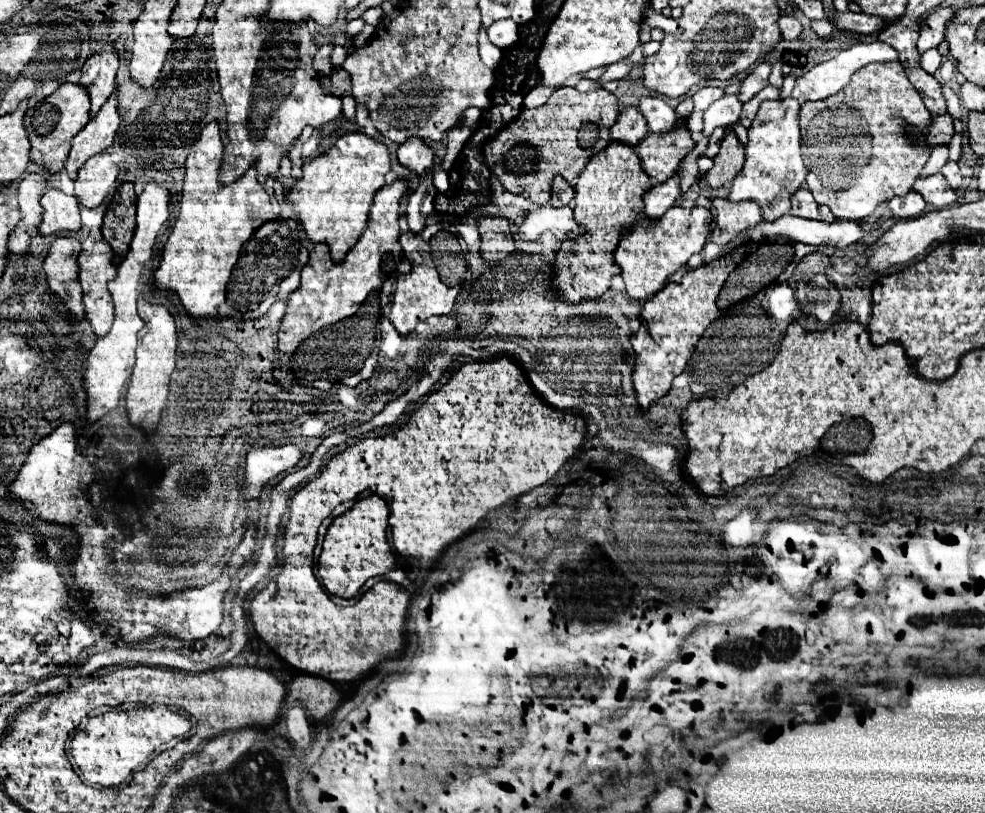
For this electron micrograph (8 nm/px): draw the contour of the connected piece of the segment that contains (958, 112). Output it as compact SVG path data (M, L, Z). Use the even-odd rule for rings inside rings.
M942 84L942 94L946 100L947 112L953 117L964 121L963 110L958 95L947 85Z

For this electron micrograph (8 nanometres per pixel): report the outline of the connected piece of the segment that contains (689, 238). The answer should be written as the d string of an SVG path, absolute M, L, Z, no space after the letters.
M670 207L660 219L642 219L634 229L630 229L618 243L616 263L622 269L626 291L634 299L650 299L658 293L668 277L688 261L690 255L700 253L710 231L712 213L706 207Z

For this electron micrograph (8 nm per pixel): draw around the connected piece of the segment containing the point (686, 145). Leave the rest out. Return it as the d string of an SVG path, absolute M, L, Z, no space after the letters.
M680 119L672 131L650 133L642 139L642 143L636 145L636 153L640 155L642 165L646 165L646 173L652 179L658 179L656 183L662 183L678 171L680 161L692 147L694 141L686 127L686 119Z

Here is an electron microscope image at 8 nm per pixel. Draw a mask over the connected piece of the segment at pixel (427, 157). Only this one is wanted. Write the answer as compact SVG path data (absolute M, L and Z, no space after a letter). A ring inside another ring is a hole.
M406 139L406 143L402 143L398 147L398 161L416 171L422 177L430 177L430 171L434 167L434 151L430 145L426 145L426 141L422 139Z

